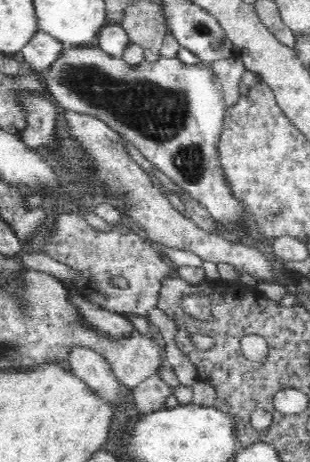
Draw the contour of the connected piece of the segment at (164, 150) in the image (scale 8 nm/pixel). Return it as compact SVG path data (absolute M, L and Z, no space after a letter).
M88 45L65 48L64 54L45 70L48 91L55 102L67 110L88 114L105 122L189 196L198 200L215 223L229 228L242 226L247 230L247 222L253 217L244 201L232 192L220 165L220 134L225 128L227 105L223 88L212 68L208 64L185 64L177 57L161 57L155 63L143 60L136 67L130 67L122 58L107 55L101 48Z

